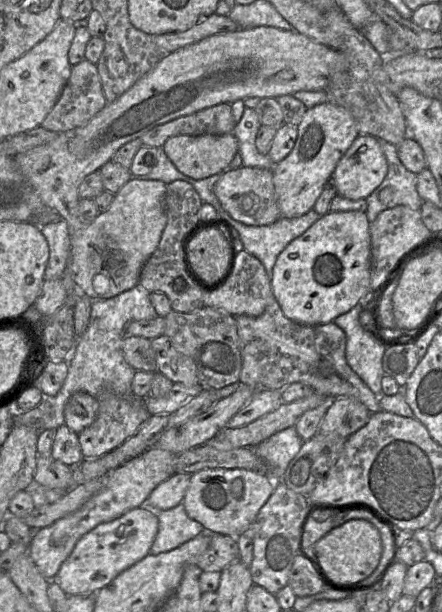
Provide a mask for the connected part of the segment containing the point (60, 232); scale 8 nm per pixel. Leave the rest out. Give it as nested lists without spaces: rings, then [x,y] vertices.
[[[64,219],[38,226],[46,238],[49,257],[44,272],[44,280],[60,279],[69,266],[70,237]]]

